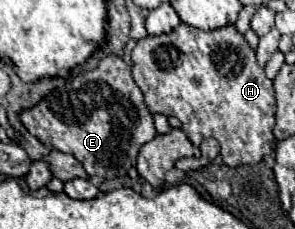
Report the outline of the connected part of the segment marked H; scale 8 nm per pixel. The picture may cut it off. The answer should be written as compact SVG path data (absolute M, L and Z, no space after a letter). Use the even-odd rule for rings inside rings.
M180 25L172 33L140 39L132 51L132 77L142 89L146 105L152 113L166 117L174 115L182 121L186 137L198 147L202 139L214 137L220 143L220 155L228 167L256 165L274 149L274 87L264 75L264 69L256 63L256 53L244 41L244 35L234 25L218 31L200 31L190 25Z

